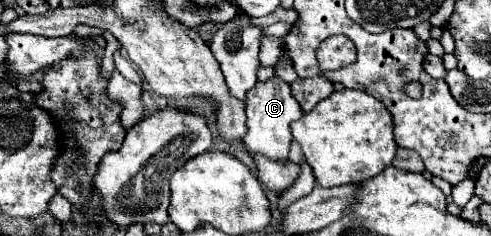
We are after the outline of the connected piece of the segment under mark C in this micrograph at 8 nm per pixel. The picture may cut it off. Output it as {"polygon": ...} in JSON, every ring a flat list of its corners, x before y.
{"polygon":[[278,76,266,82,256,82,256,86,246,96,246,116,248,116,248,122,246,122,248,134,244,136,244,150,250,156,264,154,272,160,286,160,290,140,292,140,290,124,304,116,300,110,300,104,296,104,296,98,292,96,290,86]]}

